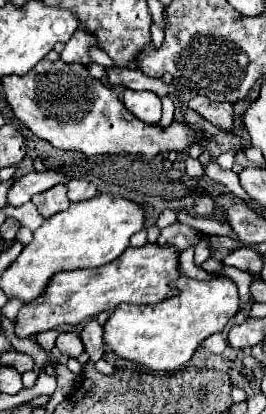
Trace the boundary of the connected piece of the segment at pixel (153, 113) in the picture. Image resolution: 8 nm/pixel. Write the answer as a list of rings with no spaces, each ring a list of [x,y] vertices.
[[[124,90],[124,106],[142,122],[146,124],[158,124],[160,122],[160,114],[162,114],[162,106],[160,106],[160,98],[156,98],[156,94],[152,92],[134,92],[134,90]]]

